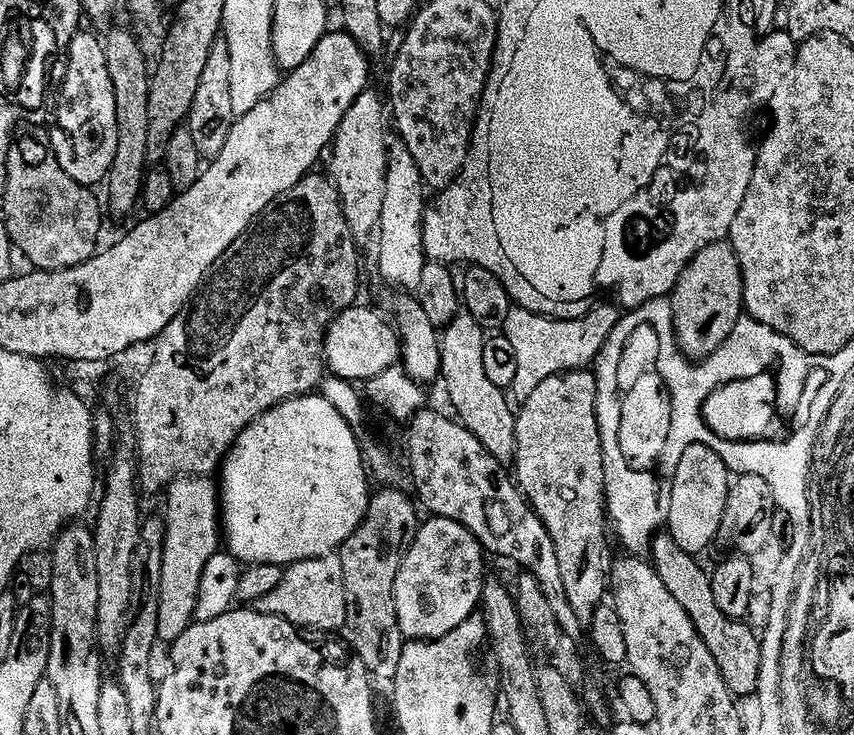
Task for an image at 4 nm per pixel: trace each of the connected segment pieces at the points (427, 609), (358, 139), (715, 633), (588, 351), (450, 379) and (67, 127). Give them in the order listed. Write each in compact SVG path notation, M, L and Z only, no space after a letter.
M441 516L421 523L394 582L394 606L405 641L437 640L477 615L486 579L484 559L484 548L466 526Z
M365 94L356 99L356 104L350 106L346 118L342 118L340 129L336 131L336 139L330 148L332 156L332 172L330 179L335 184L340 201L344 207L344 217L350 226L352 235L363 238L377 231L382 214L383 198L386 195L386 174L388 162L389 141L384 138L384 112L386 116L386 104L373 94Z
M657 534L652 540L652 567L656 569L658 578L662 578L662 586L674 594L678 606L682 606L690 622L694 622L694 630L698 630L702 642L706 642L706 650L714 654L714 662L718 662L718 670L733 697L754 696L762 670L761 637L751 628L751 623L735 620L718 610L718 605L714 603L711 575L706 568L704 572L703 566L696 560L699 559L693 553L682 550L682 546L678 546L670 535Z
M600 302L576 320L553 320L551 316L539 316L525 308L513 306L502 329L518 358L518 375L514 377L511 395L516 395L517 401L523 402L534 394L534 390L538 390L538 386L542 386L542 382L546 382L546 378L559 372L575 372L595 365L596 357L618 326L621 315L621 309L612 302Z
M461 310L449 322L448 327L443 329L440 341L442 384L448 387L448 400L453 408L451 411L458 417L459 423L470 430L470 434L474 434L474 438L478 438L478 442L490 450L490 454L494 454L499 464L508 466L516 459L517 413L508 405L509 397L505 389L494 386L494 382L486 378L482 363L485 339L486 329L478 326L478 322L474 322L474 318L466 311Z
M85 30L77 31L66 53L68 69L64 72L64 89L60 92L60 109L56 112L56 129L50 135L53 154L62 170L85 186L103 185L108 179L110 166L114 166L114 153L118 150L118 118L114 102L114 82L110 82L110 70L106 66L106 54L101 37L91 36Z

